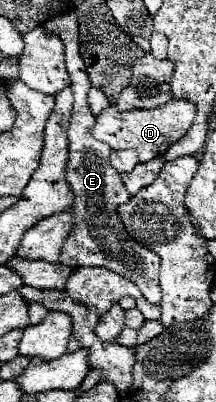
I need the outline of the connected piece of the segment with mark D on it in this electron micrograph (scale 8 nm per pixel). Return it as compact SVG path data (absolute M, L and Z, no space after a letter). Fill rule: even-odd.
M171 98L167 104L151 110L119 112L115 106L109 106L97 116L95 126L91 128L91 134L97 140L107 142L113 150L135 150L139 154L139 160L147 162L155 156L165 154L165 150L173 142L183 138L191 128L193 118L195 118L195 104L185 102L185 98Z

